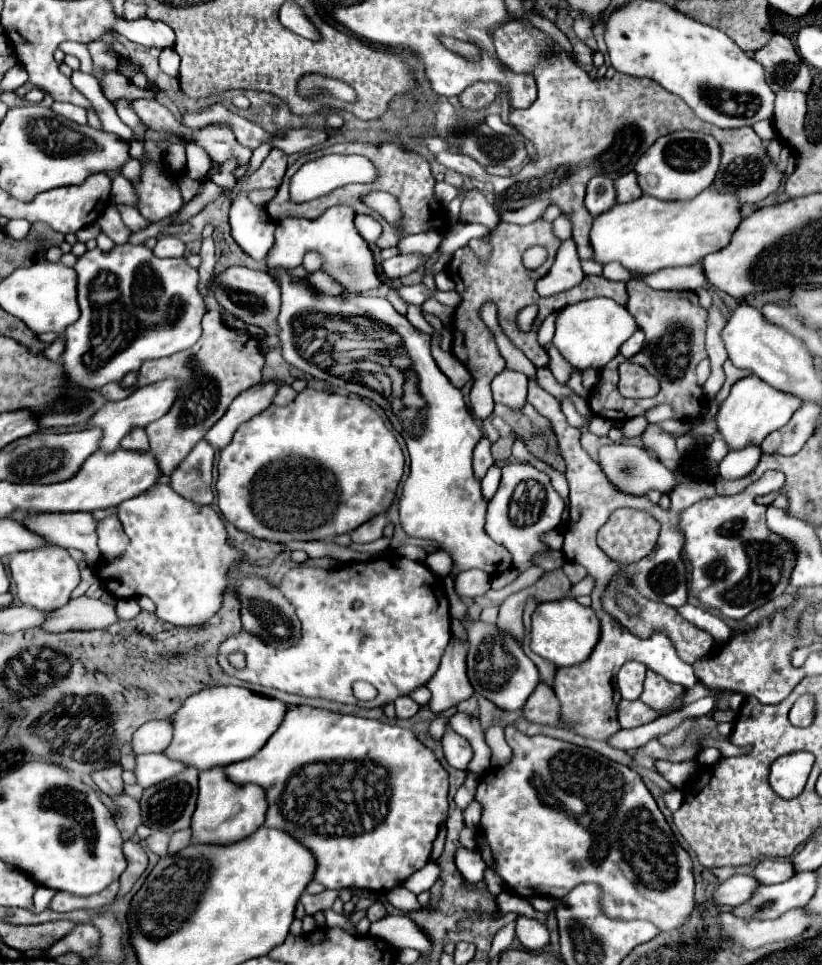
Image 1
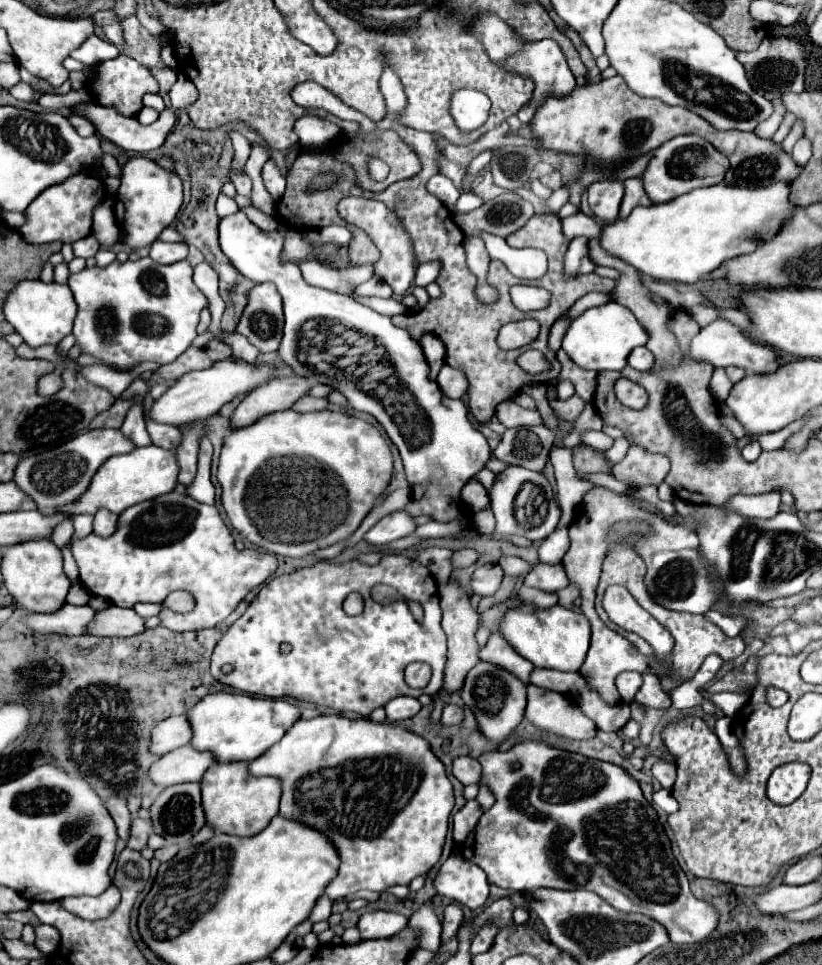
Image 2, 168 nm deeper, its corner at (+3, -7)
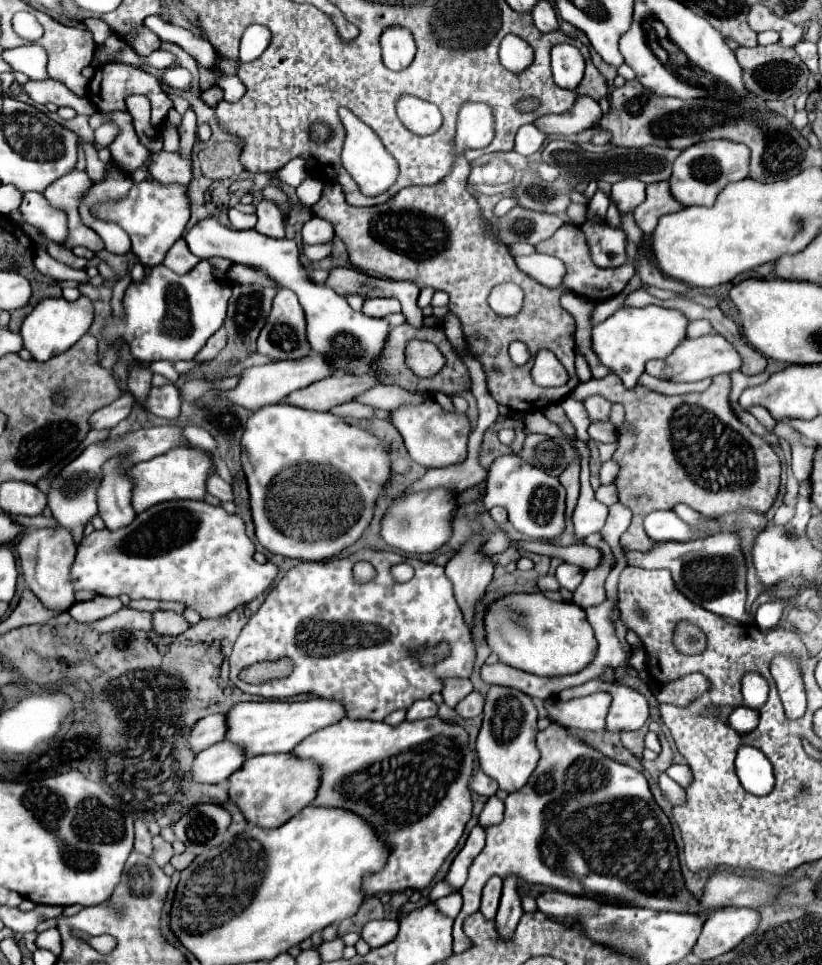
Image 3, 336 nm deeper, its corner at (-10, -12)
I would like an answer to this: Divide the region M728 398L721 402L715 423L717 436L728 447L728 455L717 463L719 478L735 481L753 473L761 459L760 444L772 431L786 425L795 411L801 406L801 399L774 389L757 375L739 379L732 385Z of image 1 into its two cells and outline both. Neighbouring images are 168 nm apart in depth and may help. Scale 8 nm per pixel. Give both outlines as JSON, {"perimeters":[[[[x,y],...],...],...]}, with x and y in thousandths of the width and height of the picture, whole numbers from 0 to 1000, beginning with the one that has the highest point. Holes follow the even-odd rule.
{"perimeters":[[[[921,389],[899,393],[891,399],[886,412],[877,417],[870,438],[872,452],[883,459],[887,467],[900,467],[901,464],[925,462],[931,453],[939,447],[949,446],[956,440],[967,426],[974,421],[974,413],[942,403]]],[[[925,462],[901,464],[900,467],[887,467],[886,472],[872,480],[875,495],[894,498],[916,490],[926,476]]]]}

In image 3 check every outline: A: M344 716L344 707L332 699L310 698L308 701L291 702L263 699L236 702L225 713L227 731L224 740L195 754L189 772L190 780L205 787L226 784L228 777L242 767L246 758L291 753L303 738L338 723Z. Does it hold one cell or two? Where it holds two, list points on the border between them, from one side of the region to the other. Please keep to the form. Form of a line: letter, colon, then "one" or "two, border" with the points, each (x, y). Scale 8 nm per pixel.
A: two, border (224, 740), (237, 745), (246, 757)

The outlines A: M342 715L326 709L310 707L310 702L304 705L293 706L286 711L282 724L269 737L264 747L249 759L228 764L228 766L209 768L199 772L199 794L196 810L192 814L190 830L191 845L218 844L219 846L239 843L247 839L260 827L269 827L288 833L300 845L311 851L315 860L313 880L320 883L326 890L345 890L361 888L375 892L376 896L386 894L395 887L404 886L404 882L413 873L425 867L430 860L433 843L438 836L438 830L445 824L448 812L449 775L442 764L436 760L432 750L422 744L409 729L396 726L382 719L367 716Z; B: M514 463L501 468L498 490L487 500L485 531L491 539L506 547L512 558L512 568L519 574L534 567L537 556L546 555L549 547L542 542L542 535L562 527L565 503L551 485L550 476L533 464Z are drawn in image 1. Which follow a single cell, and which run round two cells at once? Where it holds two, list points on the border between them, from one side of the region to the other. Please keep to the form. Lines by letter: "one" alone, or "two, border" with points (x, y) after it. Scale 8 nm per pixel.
A: two, border (223, 767), (223, 772), (232, 782), (252, 783), (261, 788), (267, 805), (263, 825)
B: one

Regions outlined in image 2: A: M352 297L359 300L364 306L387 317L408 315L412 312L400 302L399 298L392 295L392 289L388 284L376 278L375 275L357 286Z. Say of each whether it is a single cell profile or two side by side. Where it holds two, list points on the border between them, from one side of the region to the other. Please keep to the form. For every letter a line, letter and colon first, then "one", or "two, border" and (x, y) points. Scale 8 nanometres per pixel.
A: two, border (354, 295), (384, 298), (392, 296)

